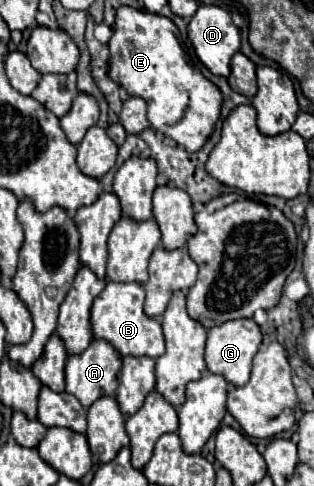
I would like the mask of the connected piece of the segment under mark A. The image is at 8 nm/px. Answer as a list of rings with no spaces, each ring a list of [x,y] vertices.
[[[92,340],[90,346],[80,356],[70,356],[66,362],[66,392],[74,394],[84,408],[90,408],[102,396],[114,396],[120,382],[122,358],[114,354],[114,348],[108,342]]]

